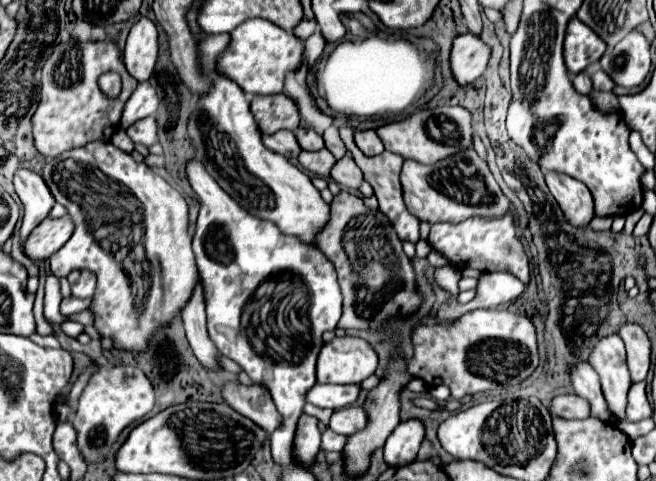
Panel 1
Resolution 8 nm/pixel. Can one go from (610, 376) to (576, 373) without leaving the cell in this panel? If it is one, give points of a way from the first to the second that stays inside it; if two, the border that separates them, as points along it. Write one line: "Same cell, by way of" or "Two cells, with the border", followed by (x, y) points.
Two cells, with the border (588, 363), (599, 375), (603, 396), (614, 417)

